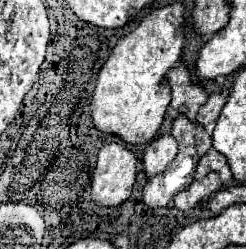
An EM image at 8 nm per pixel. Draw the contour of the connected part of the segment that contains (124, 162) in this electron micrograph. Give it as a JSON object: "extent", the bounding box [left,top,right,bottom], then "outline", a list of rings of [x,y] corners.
{"extent":[90,142,136,208],"outline":[[[118,142],[102,146],[90,184],[92,200],[106,208],[126,202],[136,180],[136,162],[136,154]]]}

